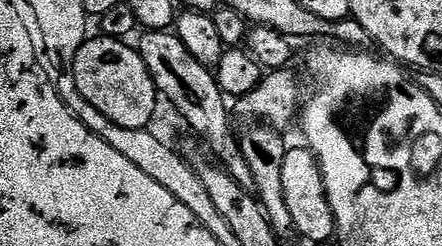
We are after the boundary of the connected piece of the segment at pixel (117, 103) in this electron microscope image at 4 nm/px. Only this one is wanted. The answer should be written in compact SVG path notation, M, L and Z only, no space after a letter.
M101 35L91 36L80 51L76 51L74 78L76 91L80 91L100 115L112 119L112 123L129 129L145 129L151 124L149 121L158 109L160 94L133 44Z

